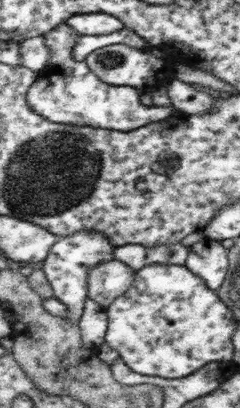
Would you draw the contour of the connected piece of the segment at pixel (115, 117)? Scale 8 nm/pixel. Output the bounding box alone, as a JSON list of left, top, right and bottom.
[29,23,178,132]

